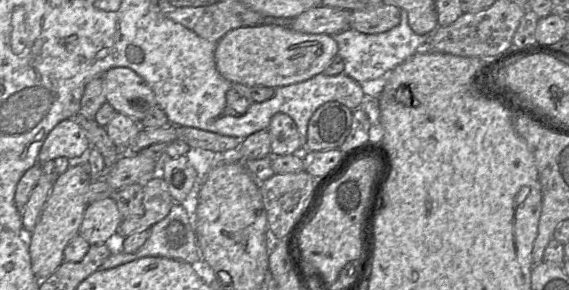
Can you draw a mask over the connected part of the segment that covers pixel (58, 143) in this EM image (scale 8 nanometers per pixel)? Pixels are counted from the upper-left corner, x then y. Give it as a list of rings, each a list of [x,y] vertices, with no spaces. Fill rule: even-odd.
[[[72,120],[59,122],[47,135],[38,155],[39,162],[67,158],[70,163],[84,161],[90,149],[84,130]]]

